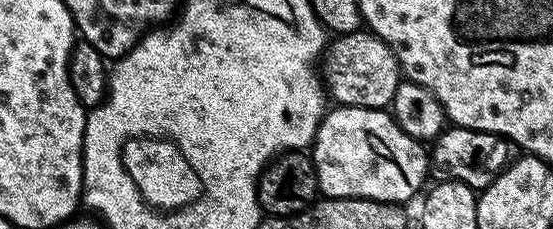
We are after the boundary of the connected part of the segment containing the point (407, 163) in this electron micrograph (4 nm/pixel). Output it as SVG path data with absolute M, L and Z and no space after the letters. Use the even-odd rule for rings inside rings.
M338 105L327 110L312 144L312 158L318 190L327 199L371 199L406 205L418 190L421 192L427 186L426 175L430 171L427 148L419 140L408 137L389 110L376 107Z

